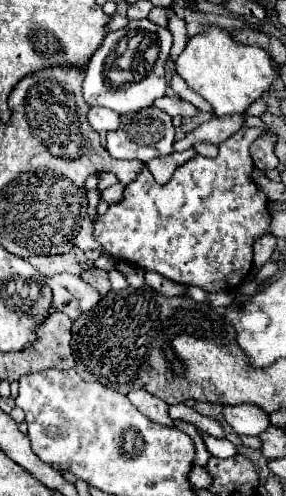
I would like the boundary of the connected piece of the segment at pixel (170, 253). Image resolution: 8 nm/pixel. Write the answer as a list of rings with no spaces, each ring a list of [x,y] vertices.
[[[242,127],[230,139],[220,145],[220,153],[214,159],[196,155],[182,167],[178,167],[166,185],[154,181],[152,173],[144,167],[138,177],[126,185],[120,203],[110,203],[106,215],[96,217],[94,237],[106,247],[114,259],[130,261],[146,271],[156,271],[176,283],[196,285],[206,291],[224,291],[242,283],[252,267],[252,243],[270,233],[268,227],[268,199],[254,185],[250,173],[254,169],[250,157],[250,143],[264,131]]]

